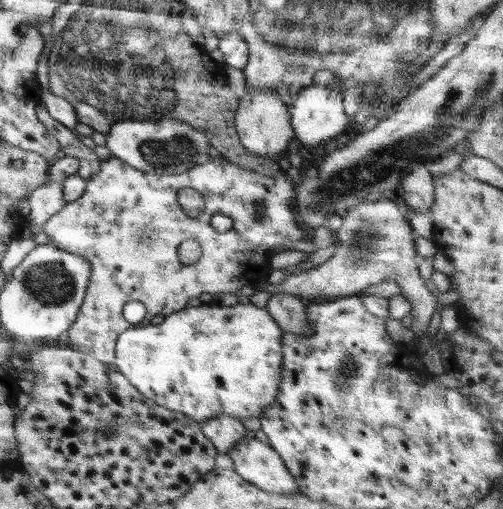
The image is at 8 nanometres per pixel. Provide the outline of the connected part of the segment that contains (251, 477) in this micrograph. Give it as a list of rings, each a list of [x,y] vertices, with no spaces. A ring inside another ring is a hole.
[[[245,436],[226,454],[233,461],[233,470],[251,485],[267,492],[299,493],[295,479],[271,445]]]

